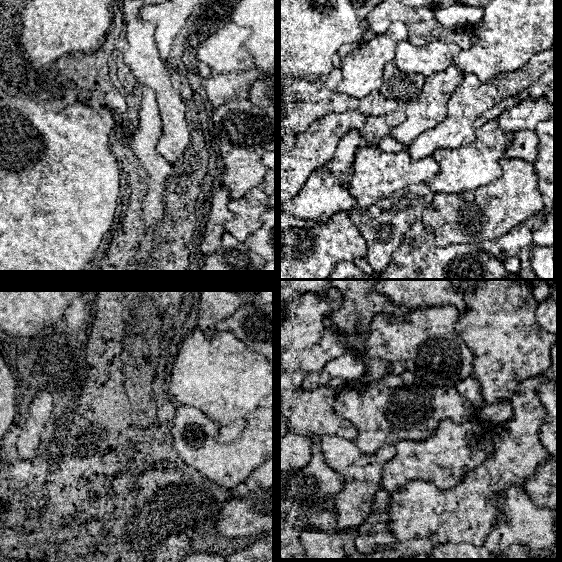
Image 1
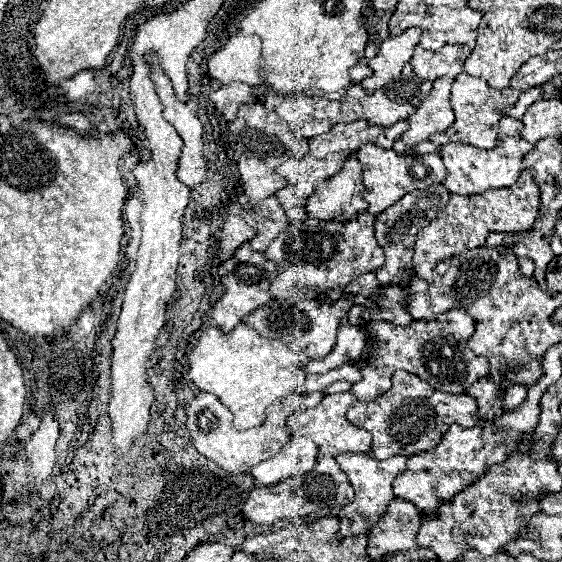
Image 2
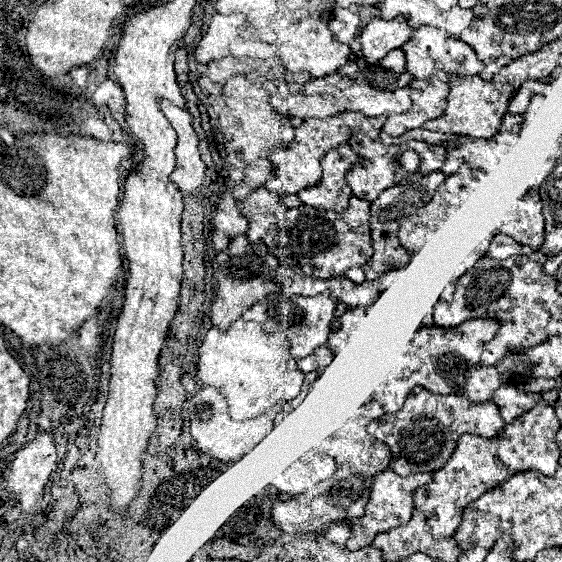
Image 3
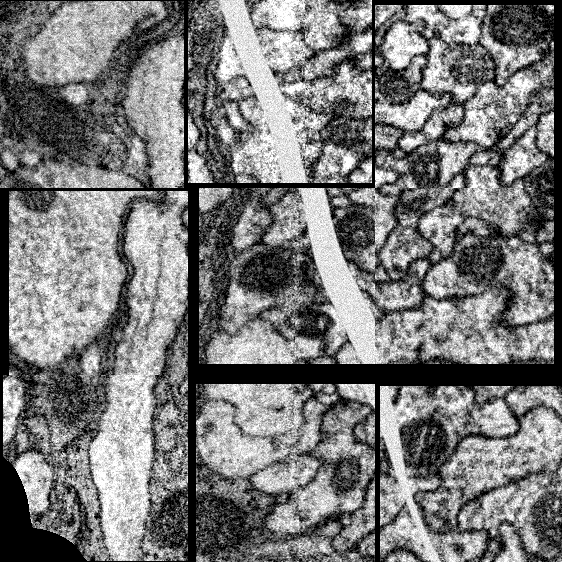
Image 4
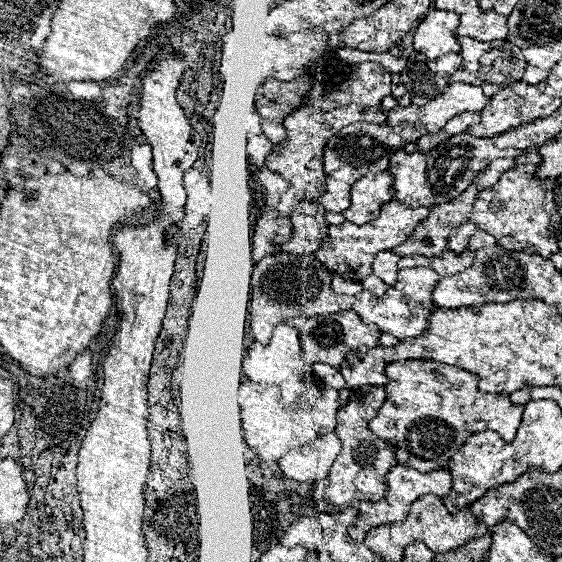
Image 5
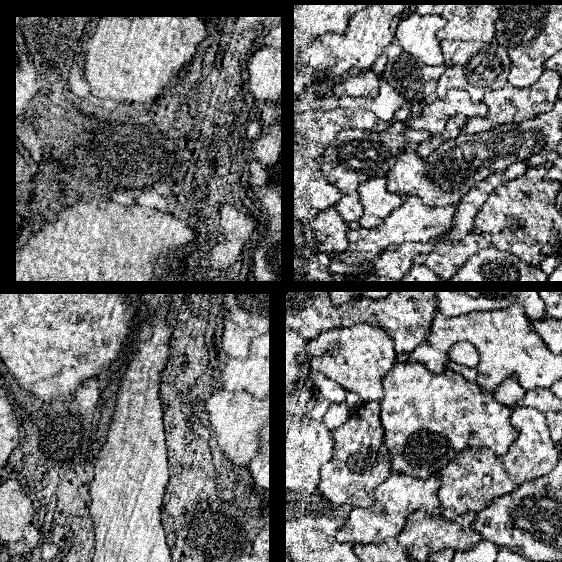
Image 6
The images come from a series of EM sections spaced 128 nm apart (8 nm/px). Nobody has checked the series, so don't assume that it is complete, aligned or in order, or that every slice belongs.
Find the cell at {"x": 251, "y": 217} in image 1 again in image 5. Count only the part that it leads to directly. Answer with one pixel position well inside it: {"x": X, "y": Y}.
{"x": 310, "y": 228}

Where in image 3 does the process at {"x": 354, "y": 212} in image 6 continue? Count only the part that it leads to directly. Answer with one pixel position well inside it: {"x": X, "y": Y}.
{"x": 296, "y": 168}

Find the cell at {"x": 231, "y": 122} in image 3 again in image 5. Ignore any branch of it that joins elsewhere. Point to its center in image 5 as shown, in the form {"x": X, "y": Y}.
{"x": 299, "y": 158}

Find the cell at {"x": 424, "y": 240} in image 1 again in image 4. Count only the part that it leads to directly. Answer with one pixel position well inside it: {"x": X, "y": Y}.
{"x": 478, "y": 263}

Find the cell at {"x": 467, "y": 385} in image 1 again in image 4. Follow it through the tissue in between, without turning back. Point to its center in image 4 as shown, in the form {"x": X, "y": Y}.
{"x": 522, "y": 400}

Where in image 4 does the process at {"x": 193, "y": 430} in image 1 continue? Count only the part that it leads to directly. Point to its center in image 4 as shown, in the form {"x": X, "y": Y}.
{"x": 221, "y": 445}

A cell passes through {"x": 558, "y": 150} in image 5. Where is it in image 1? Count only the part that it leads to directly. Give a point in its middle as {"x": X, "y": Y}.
{"x": 462, "y": 169}

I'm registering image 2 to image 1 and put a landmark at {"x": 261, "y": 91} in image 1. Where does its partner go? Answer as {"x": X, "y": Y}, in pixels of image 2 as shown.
{"x": 269, "y": 102}

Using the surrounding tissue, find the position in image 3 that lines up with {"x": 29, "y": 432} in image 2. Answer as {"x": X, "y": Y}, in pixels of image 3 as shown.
{"x": 26, "y": 430}

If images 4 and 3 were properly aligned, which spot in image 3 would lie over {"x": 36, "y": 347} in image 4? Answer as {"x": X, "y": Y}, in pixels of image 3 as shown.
{"x": 36, "y": 338}

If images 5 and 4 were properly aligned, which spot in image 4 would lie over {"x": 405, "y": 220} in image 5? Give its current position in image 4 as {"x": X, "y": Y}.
{"x": 399, "y": 206}

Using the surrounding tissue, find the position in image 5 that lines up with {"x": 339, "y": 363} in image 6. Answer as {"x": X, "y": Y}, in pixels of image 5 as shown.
{"x": 338, "y": 352}

